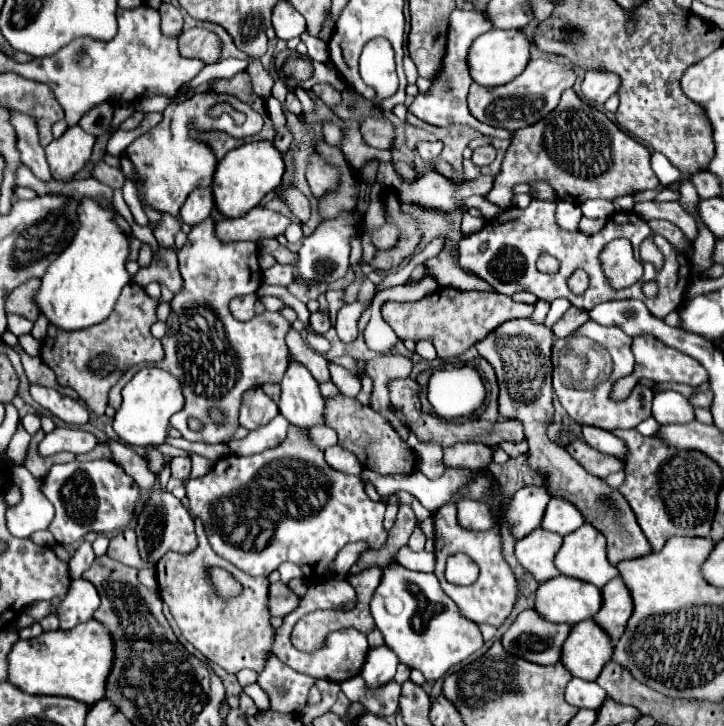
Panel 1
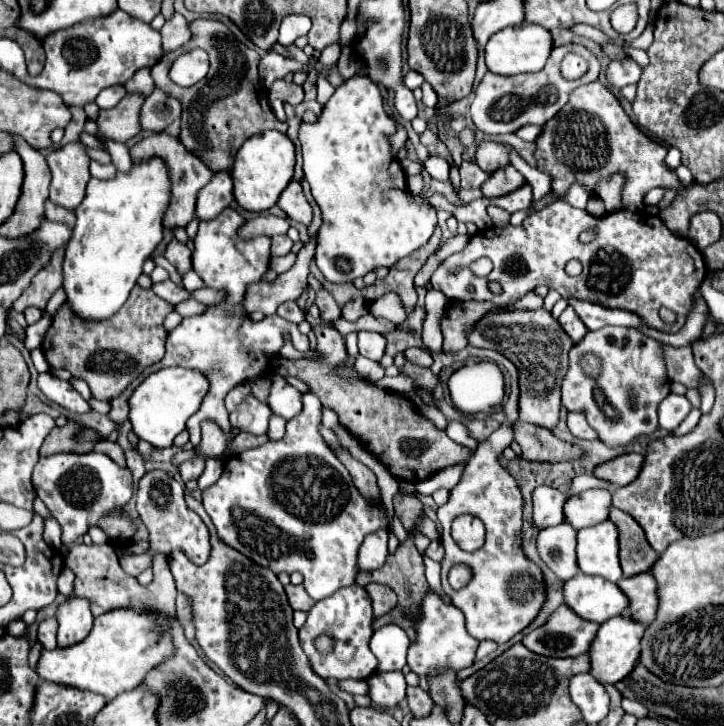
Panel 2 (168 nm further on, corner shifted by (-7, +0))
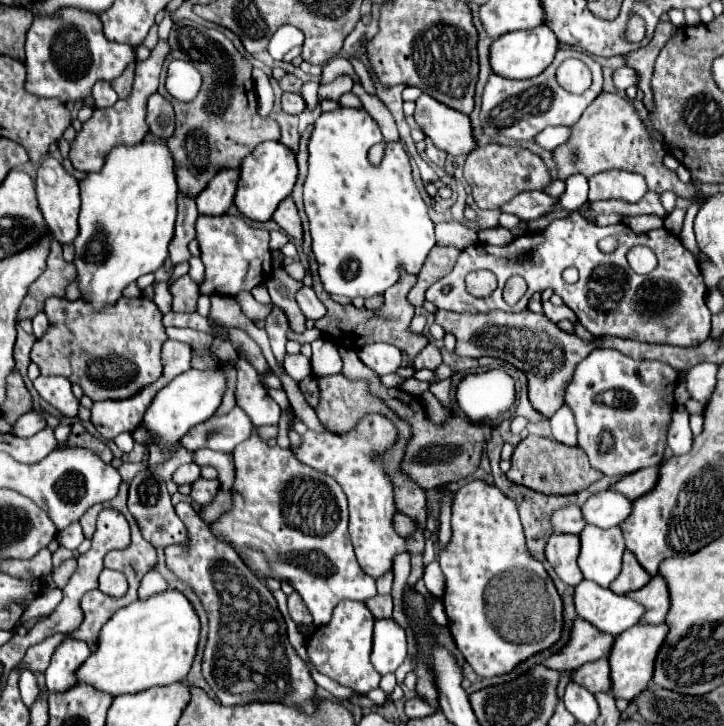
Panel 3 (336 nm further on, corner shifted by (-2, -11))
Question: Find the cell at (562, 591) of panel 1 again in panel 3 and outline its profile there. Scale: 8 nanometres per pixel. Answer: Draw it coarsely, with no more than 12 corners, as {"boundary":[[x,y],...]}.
{"boundary":[[582,580],[574,606],[582,620],[620,634],[644,608],[628,596]]}

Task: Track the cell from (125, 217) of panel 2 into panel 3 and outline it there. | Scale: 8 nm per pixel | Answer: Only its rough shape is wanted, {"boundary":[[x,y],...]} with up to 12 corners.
{"boundary":[[116,146],[80,182],[80,298],[114,306],[164,264],[172,154]]}

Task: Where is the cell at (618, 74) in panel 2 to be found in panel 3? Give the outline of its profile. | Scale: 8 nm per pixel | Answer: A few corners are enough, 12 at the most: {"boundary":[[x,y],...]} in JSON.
{"boundary":[[622,66],[612,74],[616,90],[636,84],[634,68]]}

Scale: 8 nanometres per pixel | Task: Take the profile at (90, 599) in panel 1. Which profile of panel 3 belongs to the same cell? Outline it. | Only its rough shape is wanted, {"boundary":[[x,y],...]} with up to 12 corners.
{"boundary":[[84,640],[58,644],[44,672],[48,690],[76,684],[74,672],[88,656]]}

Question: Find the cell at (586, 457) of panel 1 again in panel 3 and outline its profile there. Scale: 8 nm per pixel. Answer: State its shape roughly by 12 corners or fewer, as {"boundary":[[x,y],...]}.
{"boundary":[[658,466],[642,468],[610,486],[636,500],[656,484]]}

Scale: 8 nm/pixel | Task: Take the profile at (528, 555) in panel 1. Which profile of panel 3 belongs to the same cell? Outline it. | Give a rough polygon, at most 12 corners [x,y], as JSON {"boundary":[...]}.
{"boundary":[[552,534],[546,560],[568,586],[584,576],[576,564],[580,538]]}

